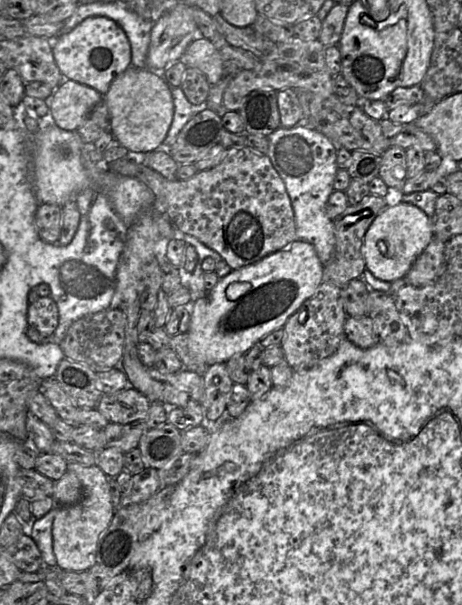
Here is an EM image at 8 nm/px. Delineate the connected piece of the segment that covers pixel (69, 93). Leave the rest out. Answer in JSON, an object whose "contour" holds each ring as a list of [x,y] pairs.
{"contour":[[[62,79],[47,99],[55,124],[64,130],[76,131],[94,107],[103,100],[103,95],[89,86]]]}

